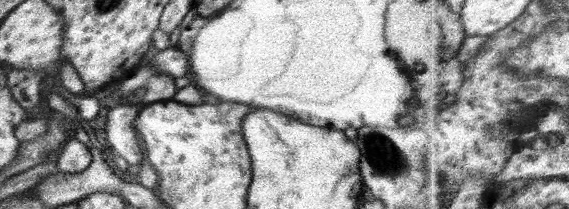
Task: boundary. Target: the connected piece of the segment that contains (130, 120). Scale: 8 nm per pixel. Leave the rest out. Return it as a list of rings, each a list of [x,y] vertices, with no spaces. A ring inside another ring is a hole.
[[[119,104],[108,112],[104,129],[108,145],[131,166],[141,165],[143,160],[135,131],[135,117],[139,110],[137,104]]]

